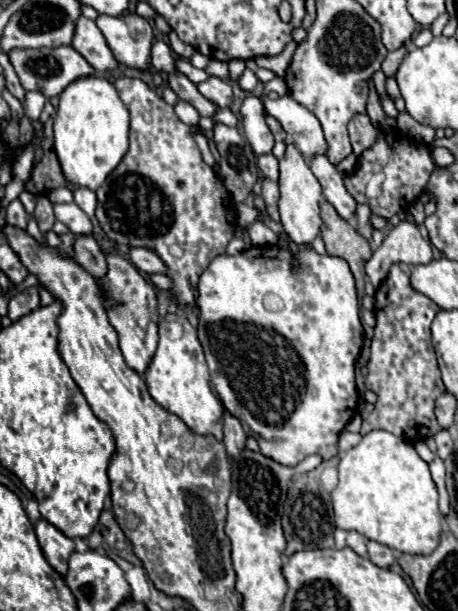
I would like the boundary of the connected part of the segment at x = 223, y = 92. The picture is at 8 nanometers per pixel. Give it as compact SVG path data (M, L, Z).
M210 75L206 81L198 83L196 87L198 87L198 91L200 91L208 101L216 103L218 107L222 107L222 109L230 107L230 103L232 103L232 89L230 89L230 85L228 85L224 79L218 79L218 77L212 77L212 75Z

